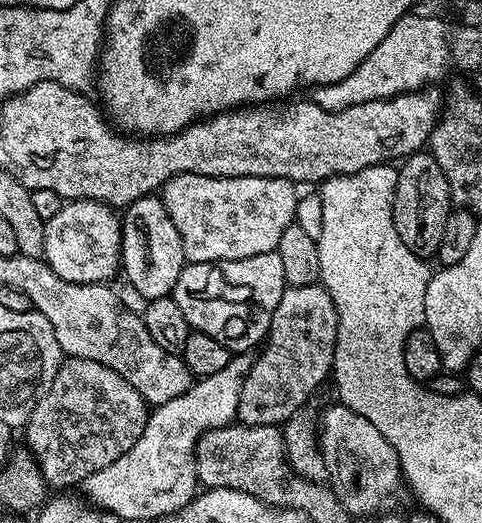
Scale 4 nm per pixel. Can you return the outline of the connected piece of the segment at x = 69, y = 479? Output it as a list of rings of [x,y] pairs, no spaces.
[[[65,357],[55,375],[55,383],[51,383],[47,395],[39,399],[23,426],[24,444],[50,486],[77,487],[87,475],[103,471],[103,467],[115,463],[119,455],[135,447],[150,412],[139,391],[111,371],[111,367],[103,367],[103,363],[91,359]]]

